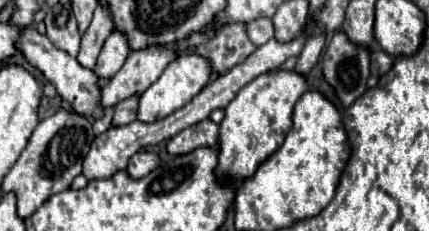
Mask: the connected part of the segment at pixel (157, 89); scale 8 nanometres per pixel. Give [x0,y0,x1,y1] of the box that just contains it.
[137,53,213,123]

